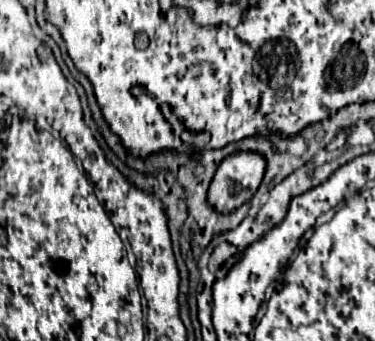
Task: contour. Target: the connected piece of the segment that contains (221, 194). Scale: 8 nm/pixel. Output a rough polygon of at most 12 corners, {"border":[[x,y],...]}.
{"border":[[256,153],[224,159],[208,189],[220,213],[256,193],[264,159]]}

